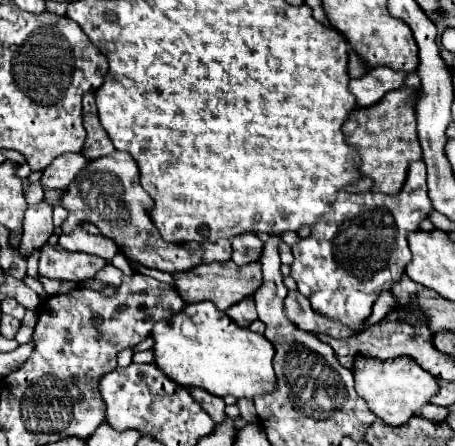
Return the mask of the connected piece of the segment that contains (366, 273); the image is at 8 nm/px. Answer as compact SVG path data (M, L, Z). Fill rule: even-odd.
M421 160L409 162L407 180L397 194L389 196L389 194L375 194L375 192L365 192L365 194L337 192L337 196L333 196L333 204L329 212L321 216L321 220L311 228L311 234L307 238L303 238L299 244L293 246L295 262L291 270L299 286L299 292L309 298L311 308L321 316L339 320L349 328L361 330L365 320L371 316L371 306L377 300L377 296L389 290L403 276L405 266L411 260L407 234L419 230L419 224L423 218L427 218L429 210L433 208L427 196L425 162Z

